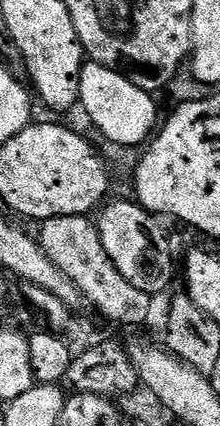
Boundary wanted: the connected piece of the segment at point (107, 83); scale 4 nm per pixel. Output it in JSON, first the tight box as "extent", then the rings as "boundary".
{"extent":[81,61,160,147],"boundary":[[[93,61],[87,62],[82,68],[81,110],[86,110],[86,115],[94,122],[95,129],[110,143],[119,143],[122,147],[134,147],[142,142],[145,144],[155,134],[160,123],[154,99],[151,92],[140,89],[133,79],[123,72],[113,71],[111,67]]]}

